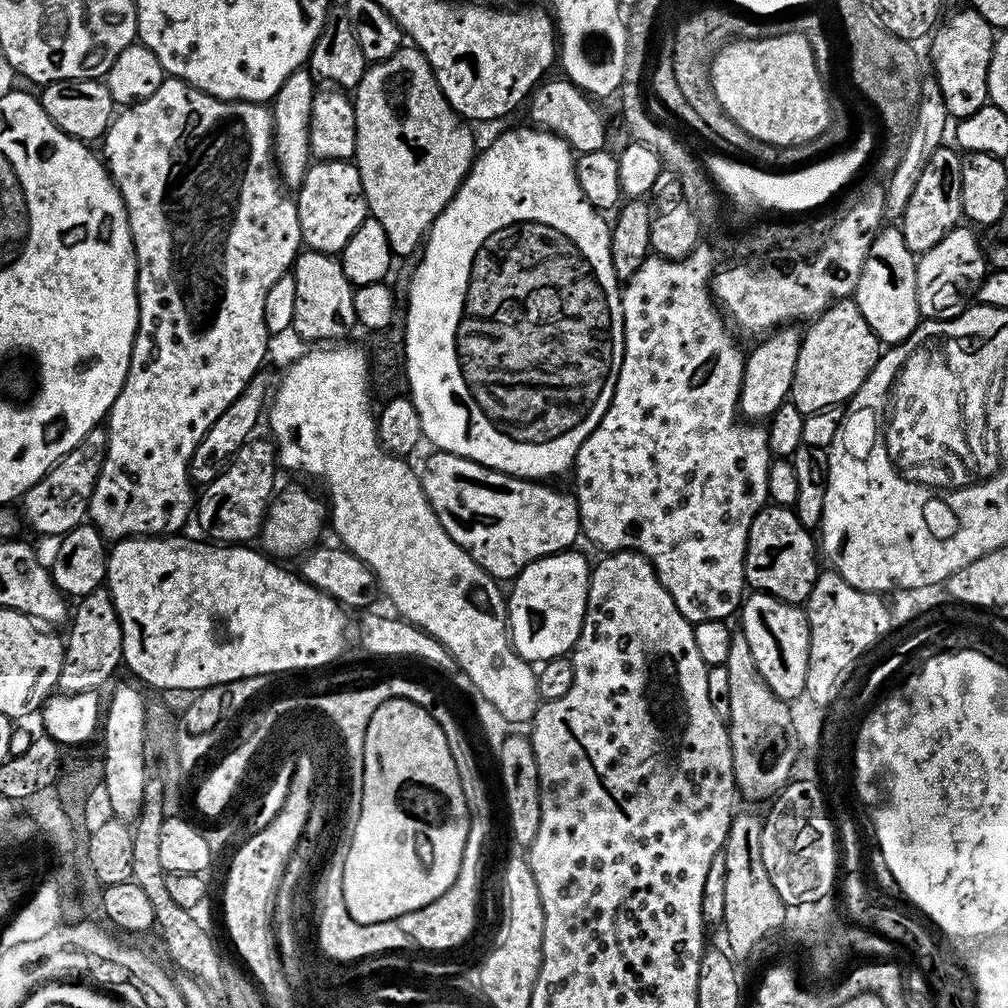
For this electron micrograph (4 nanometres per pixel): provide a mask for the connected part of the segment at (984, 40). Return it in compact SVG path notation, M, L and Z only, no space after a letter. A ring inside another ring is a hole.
M971 6L958 9L948 21L946 20L930 36L930 41L932 40L930 72L941 88L949 117L962 121L970 114L974 114L974 110L982 110L982 106L989 103L988 71L997 33L990 22L982 18L982 14Z

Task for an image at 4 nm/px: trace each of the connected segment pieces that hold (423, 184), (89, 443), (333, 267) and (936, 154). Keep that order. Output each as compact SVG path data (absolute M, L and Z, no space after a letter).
M401 46L390 58L367 65L364 77L354 89L356 105L356 154L354 163L362 178L362 190L368 203L371 219L386 230L386 238L392 247L393 257L408 256L421 247L428 229L446 210L456 196L472 161L478 155L469 121L459 116L450 106L446 94L436 81L430 62L415 46Z
M97 426L74 446L51 470L34 486L30 486L22 497L24 512L22 520L36 532L44 536L59 538L71 528L85 523L88 514L88 503L94 494L94 486L98 482L98 474L102 470L102 462L108 453L108 433Z
M301 251L296 257L290 275L294 278L294 318L291 331L297 332L304 340L312 342L344 342L349 339L352 331L357 331L356 311L354 310L354 285L348 281L344 267L340 265L335 255L327 252Z
M938 147L931 154L925 168L914 186L910 200L905 206L904 215L899 221L900 233L906 238L906 246L914 254L919 254L938 246L942 238L962 220L962 159L955 147Z

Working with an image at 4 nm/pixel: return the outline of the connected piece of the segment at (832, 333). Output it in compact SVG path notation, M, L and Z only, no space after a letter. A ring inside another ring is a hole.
M841 299L804 328L800 338L797 365L794 368L790 402L805 414L835 408L855 396L866 374L874 370L882 345L874 330L862 318L855 299Z

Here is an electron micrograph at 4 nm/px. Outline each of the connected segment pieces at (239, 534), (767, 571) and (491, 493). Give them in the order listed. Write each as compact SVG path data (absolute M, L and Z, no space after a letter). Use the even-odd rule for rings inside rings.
M259 436L253 437L243 444L236 451L232 461L224 470L212 479L209 484L203 485L201 494L194 504L194 520L197 520L206 531L209 532L213 541L224 546L240 546L245 542L252 542L261 535L261 528L264 524L265 516L268 513L269 504L274 499L274 489L276 484L276 472L278 473L278 457L276 455L275 443L269 439L262 439Z
M765 506L754 518L744 555L744 578L749 589L764 592L788 604L803 605L818 575L818 544L788 506Z
M441 452L431 453L433 456L424 464L422 483L428 505L436 511L440 524L454 542L458 542L493 578L500 582L508 582L518 575L532 560L542 556L553 556L573 547L576 536L581 535L580 508L576 505L575 495L559 492L551 488L551 483L539 480L524 480L520 476L511 476L493 468L482 466L470 458L462 458L458 454Z

